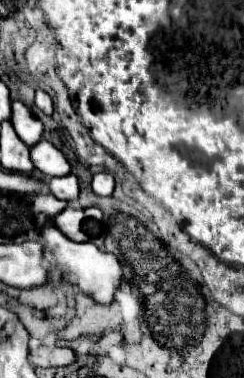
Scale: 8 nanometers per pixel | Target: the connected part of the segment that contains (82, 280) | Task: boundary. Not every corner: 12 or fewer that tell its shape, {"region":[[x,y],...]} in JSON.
{"region":[[49,222],[47,262],[81,292],[111,304],[121,264],[95,244],[79,244]]}

